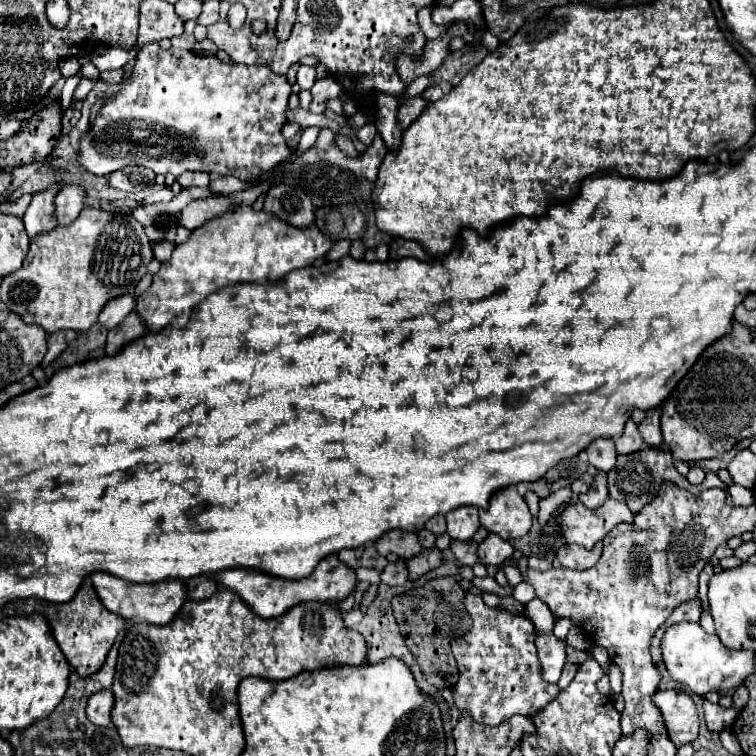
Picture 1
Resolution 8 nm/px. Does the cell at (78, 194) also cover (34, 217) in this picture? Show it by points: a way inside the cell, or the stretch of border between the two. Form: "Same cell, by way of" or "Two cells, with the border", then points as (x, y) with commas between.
Two cells, with the border (58, 226), (57, 218), (54, 216), (54, 210), (55, 197), (57, 196), (57, 193), (59, 193), (60, 187)

